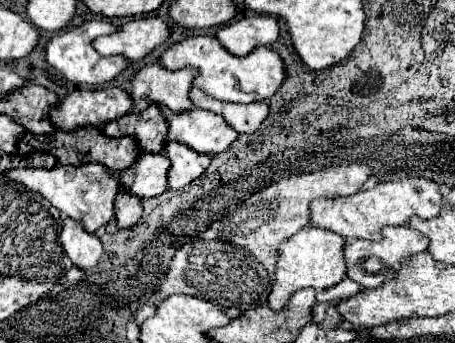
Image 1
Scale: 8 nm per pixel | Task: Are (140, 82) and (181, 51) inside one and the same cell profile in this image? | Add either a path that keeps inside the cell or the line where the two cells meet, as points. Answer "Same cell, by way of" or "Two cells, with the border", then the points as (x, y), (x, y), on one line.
Two cells, with the border (159, 64), (161, 67), (167, 68), (171, 71), (179, 70), (185, 67), (195, 68), (197, 70), (197, 76), (193, 79), (193, 86)

